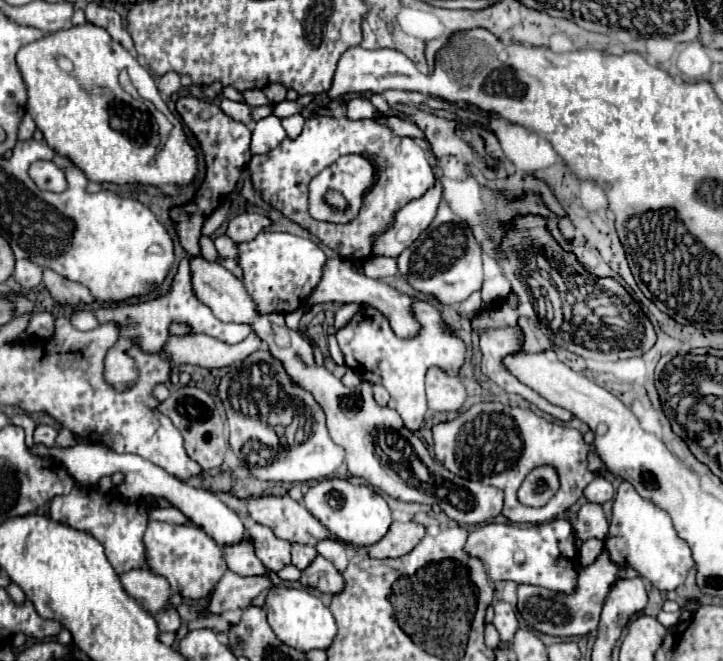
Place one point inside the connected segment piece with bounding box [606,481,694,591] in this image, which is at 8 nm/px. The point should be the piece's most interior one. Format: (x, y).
(641, 536)

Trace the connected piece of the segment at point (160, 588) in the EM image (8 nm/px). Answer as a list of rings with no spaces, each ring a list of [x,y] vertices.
[[[132,569],[128,573],[122,573],[120,581],[126,593],[152,615],[156,615],[172,595],[168,581],[160,575],[150,573],[148,569]]]

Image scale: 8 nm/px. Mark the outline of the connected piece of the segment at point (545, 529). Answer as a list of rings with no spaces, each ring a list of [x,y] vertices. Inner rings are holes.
[[[554,519],[540,525],[486,523],[470,531],[464,551],[488,567],[490,581],[514,581],[538,585],[558,593],[574,593],[578,583],[576,533],[568,519]],[[548,553],[548,555],[544,555]]]

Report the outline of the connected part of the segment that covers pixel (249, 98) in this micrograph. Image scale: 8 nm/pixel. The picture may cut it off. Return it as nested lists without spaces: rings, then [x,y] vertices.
[[[246,90],[243,93],[243,97],[247,105],[250,107],[267,105],[274,108],[274,104],[267,99],[262,90]]]

